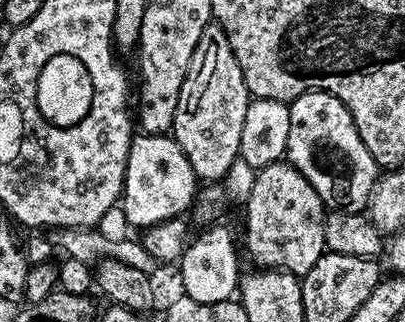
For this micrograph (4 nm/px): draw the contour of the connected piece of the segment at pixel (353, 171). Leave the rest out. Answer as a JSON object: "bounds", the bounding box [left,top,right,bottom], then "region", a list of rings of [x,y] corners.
{"bounds":[285,91,380,213],"region":[[[323,91],[304,93],[289,104],[289,109],[290,132],[285,158],[310,182],[312,189],[316,189],[316,193],[327,208],[335,207],[334,211],[338,213],[365,212],[370,202],[370,194],[374,191],[374,184],[380,178],[380,168],[372,153],[368,153],[368,145],[360,141],[360,133],[356,133],[352,113],[348,113],[348,109],[339,99]]]}

